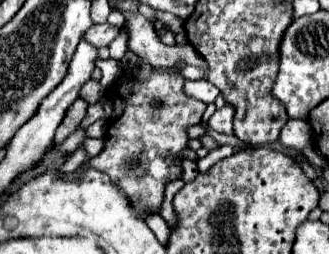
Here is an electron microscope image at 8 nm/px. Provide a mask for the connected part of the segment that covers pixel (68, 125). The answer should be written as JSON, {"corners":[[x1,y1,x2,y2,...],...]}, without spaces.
{"corners":[[76,99,76,101,70,105,70,109,66,111,64,121,62,121,60,127,56,129,56,137,54,137,56,143,62,143,72,131,76,131,76,127,82,123,82,119,84,119,84,115,86,115,86,107,88,107,88,103,86,103,84,99]]}

